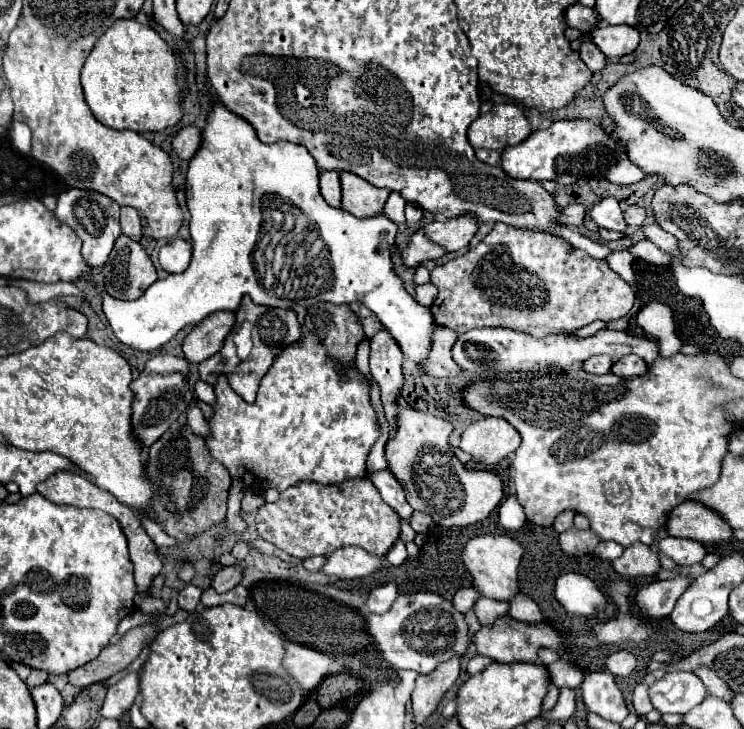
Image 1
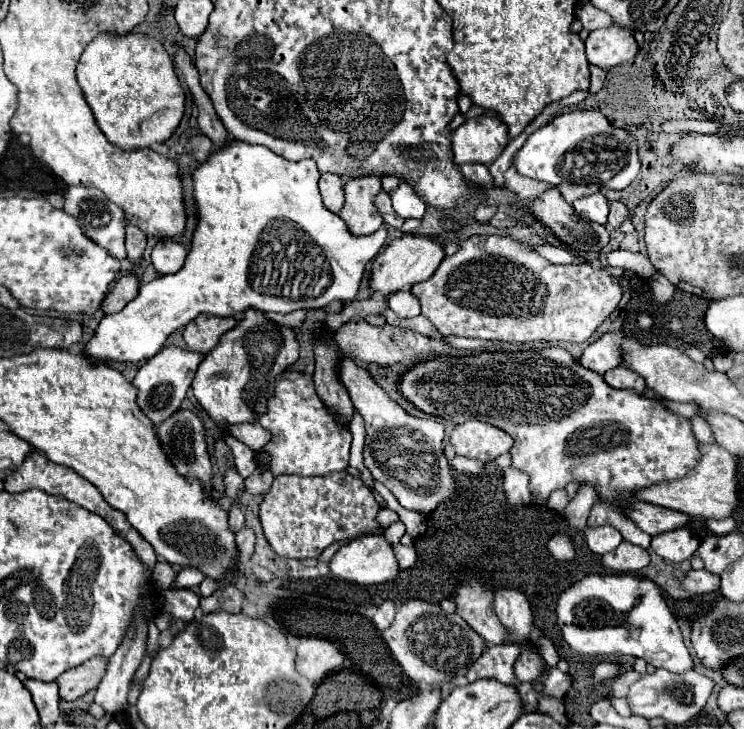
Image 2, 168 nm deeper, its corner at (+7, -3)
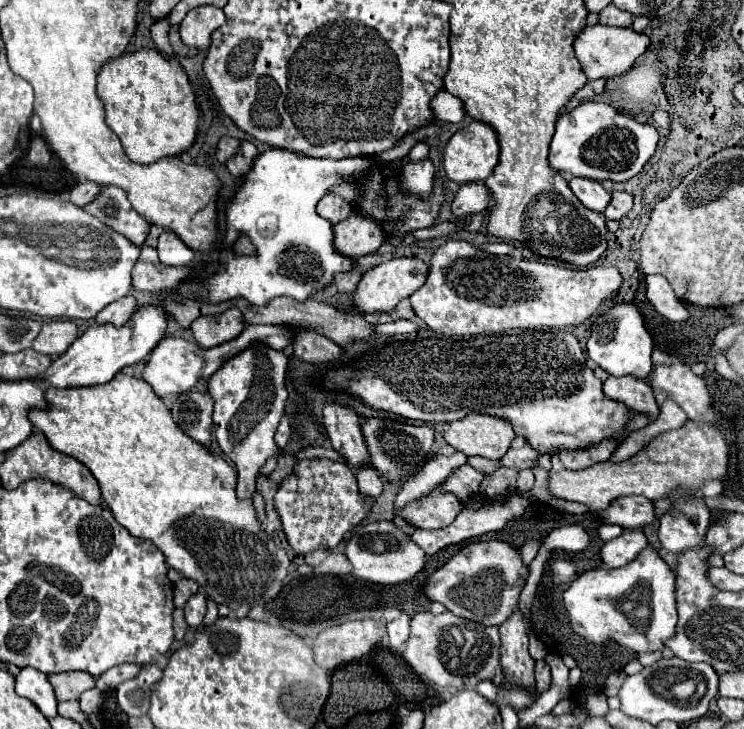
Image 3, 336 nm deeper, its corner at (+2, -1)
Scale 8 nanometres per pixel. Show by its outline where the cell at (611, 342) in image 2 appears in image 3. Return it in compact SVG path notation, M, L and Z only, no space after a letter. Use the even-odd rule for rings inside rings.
M614 303L612 309L602 313L592 323L592 335L586 343L590 359L614 377L636 377L646 381L646 373L652 369L652 337L644 327L644 317L634 303Z

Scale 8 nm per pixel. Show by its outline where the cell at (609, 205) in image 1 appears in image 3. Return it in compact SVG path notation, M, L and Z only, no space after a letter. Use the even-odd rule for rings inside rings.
M572 177L570 179L570 189L574 191L574 195L580 199L580 203L592 211L602 213L606 209L606 205L610 203L610 193L594 179L588 177Z

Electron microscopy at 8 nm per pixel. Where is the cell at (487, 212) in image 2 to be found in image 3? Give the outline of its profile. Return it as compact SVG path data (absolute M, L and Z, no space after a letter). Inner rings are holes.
M586 25L576 39L574 39L574 51L576 57L584 69L588 81L602 79L602 77L614 77L626 73L634 61L648 49L650 39L644 33L636 33L632 27L610 27L610 25Z

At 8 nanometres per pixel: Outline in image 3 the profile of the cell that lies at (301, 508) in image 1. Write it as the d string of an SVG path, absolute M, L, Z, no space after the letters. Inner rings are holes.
M302 459L282 481L274 501L288 543L298 553L334 549L372 509L372 503L364 501L358 491L354 471L332 459Z

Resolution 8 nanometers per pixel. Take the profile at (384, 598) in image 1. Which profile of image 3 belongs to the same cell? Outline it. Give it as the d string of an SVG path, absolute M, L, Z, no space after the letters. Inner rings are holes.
M400 615L398 619L388 623L388 639L390 639L390 649L396 653L402 653L402 645L410 637L410 615Z

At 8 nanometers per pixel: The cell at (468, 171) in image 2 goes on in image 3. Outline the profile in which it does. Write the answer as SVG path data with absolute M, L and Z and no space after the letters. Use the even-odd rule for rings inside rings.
M466 183L458 189L452 201L454 219L470 219L472 215L486 211L490 201L490 193L484 183Z

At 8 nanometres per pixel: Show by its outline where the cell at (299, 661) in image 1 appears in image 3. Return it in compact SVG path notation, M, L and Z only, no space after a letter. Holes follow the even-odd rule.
M378 617L348 621L344 625L322 631L314 641L314 655L318 665L330 671L342 663L368 655L382 641L384 627L386 619Z

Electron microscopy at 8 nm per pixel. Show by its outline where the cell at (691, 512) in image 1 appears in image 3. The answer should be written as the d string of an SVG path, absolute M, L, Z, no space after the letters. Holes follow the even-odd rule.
M624 495L612 501L606 509L602 509L600 519L604 523L620 525L624 529L644 527L648 523L654 523L654 507L652 501L640 495Z

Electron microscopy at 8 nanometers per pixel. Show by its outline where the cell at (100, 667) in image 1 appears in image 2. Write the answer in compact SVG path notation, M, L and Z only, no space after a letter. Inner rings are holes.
M89 659L89 663L81 663L81 667L73 667L73 671L65 671L57 679L59 685L59 695L65 701L75 701L83 697L87 691L97 689L99 681L103 679L107 671L107 659Z

